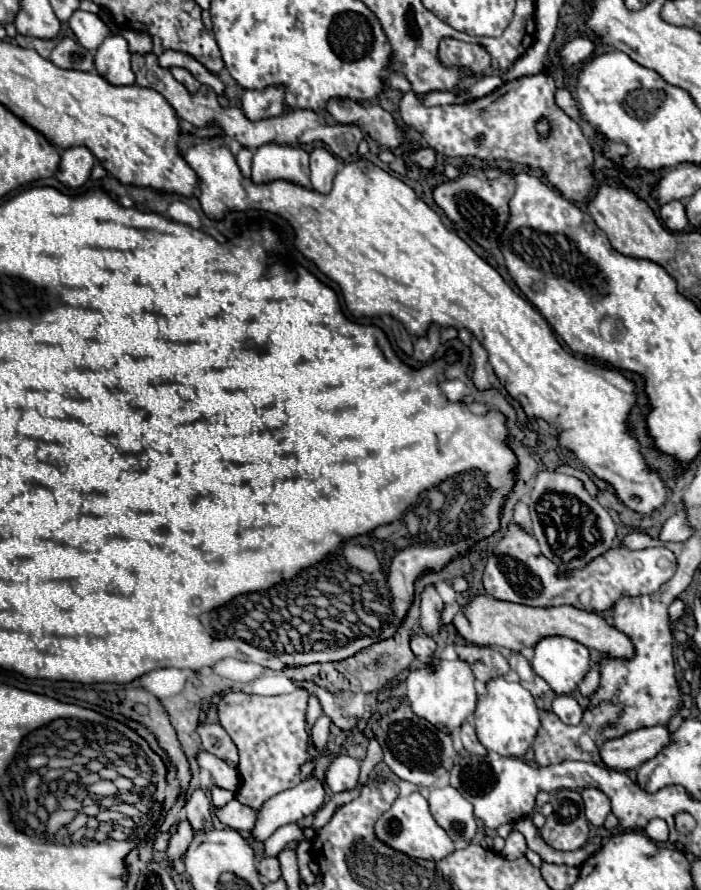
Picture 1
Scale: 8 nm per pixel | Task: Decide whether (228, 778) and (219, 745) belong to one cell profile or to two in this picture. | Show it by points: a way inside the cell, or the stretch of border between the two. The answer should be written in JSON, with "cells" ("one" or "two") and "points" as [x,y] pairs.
{"cells":"two","points":[[202,750],[206,750],[209,754],[221,758],[229,766],[236,767]]}

